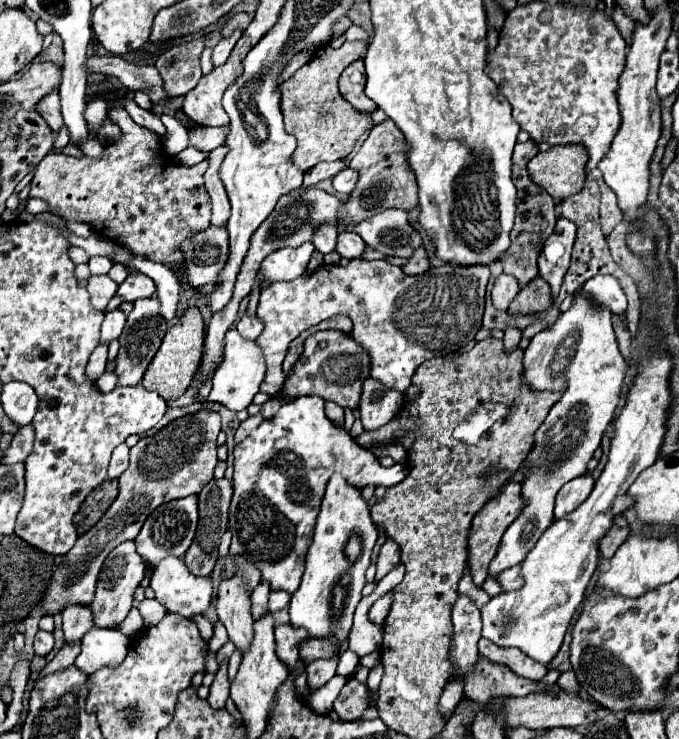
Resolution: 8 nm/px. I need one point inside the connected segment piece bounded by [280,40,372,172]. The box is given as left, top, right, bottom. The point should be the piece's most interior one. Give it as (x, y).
(326, 127)

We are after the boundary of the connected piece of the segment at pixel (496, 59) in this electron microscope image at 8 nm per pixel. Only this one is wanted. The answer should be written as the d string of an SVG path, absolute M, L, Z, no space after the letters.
M530 2L526 6L518 6L514 8L508 16L506 16L506 22L504 22L504 28L502 28L502 36L500 36L500 42L496 46L494 52L488 54L488 66L486 66L486 74L496 82L500 94L510 102L512 106L512 116L514 120L520 124L522 130L526 130L530 134L530 138L540 144L546 142L550 146L565 145L565 144L584 144L588 154L590 154L590 160L586 164L586 172L590 174L598 162L604 158L604 154L608 152L614 136L618 134L618 128L620 128L620 112L618 112L618 98L616 98L616 90L618 90L618 78L620 74L624 72L624 66L626 66L626 42L624 38L620 36L620 32L616 30L616 26L612 24L610 18L606 18L606 14L602 10L588 10L586 6L572 6L572 8L566 8L566 6L560 6L560 4L548 4L548 2Z

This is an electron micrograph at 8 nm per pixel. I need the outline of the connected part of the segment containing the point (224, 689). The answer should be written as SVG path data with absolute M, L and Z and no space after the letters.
M226 662L220 666L212 686L210 686L210 696L208 696L208 704L216 710L224 708L226 700L228 700L228 694L230 694L230 682L228 682L228 676L226 676Z

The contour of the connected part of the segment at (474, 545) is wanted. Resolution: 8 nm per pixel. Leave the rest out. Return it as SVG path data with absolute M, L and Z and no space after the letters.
M508 480L508 484L502 488L502 492L492 498L472 520L470 532L468 532L468 574L472 576L472 582L480 588L482 582L488 576L488 564L494 558L498 544L506 532L506 528L512 524L512 520L518 518L520 510L524 506L524 500L520 496L520 484L514 480Z

